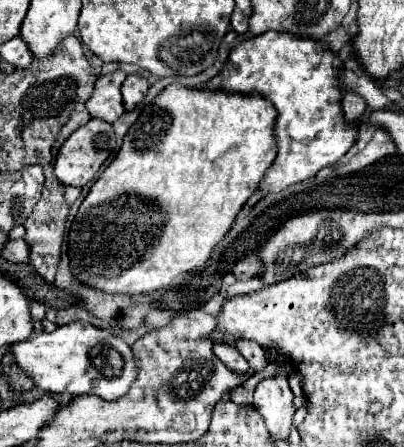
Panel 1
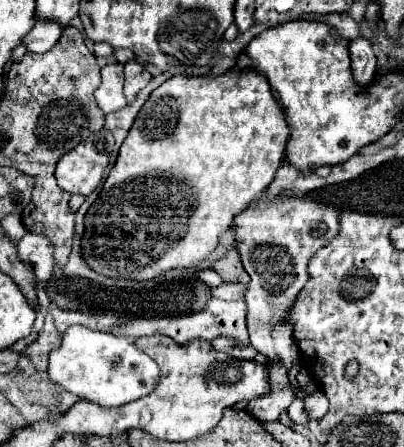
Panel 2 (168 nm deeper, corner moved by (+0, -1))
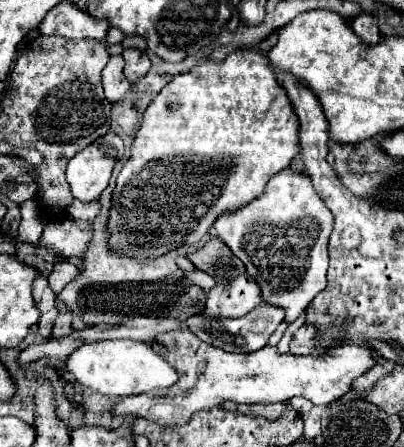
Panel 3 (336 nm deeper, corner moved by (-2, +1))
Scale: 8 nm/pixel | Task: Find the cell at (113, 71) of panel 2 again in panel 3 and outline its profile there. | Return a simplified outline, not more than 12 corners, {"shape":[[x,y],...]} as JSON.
{"shape":[[115,55],[103,69],[103,91],[109,103],[131,89],[123,75],[123,57]]}

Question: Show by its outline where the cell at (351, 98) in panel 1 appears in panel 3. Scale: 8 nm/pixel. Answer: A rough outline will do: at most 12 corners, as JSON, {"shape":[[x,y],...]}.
{"shape":[[359,15],[351,21],[355,35],[367,43],[381,41],[377,19]]}

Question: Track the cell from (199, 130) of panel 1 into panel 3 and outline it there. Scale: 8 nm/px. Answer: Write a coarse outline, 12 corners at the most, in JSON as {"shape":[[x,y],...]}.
{"shape":[[253,49],[175,75],[111,197],[107,243],[201,243],[299,153]]}

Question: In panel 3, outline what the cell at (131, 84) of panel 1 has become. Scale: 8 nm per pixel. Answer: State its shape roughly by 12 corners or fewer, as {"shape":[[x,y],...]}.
{"shape":[[125,49],[125,77],[135,85],[151,69],[147,53]]}

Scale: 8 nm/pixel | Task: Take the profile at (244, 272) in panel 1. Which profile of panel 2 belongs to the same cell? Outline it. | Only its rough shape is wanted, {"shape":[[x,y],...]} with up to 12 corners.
{"shape":[[229,249],[211,267],[224,282],[248,284],[239,253]]}

